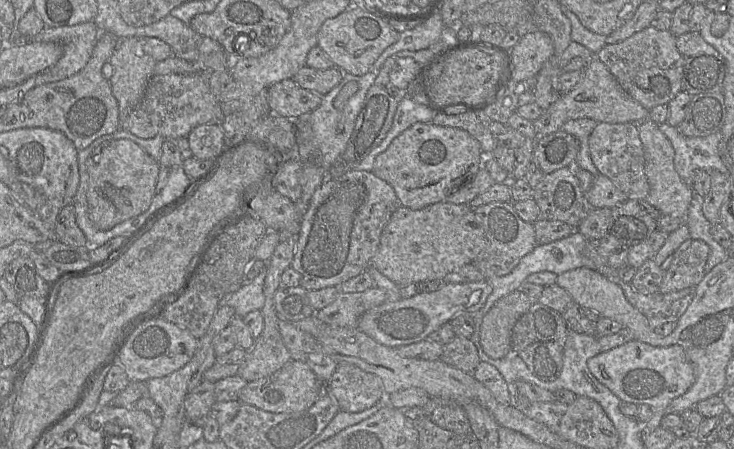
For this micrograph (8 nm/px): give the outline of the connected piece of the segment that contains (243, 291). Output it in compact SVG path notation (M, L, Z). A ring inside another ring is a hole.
M265 265L252 282L243 283L236 291L224 297L224 304L234 309L235 316L243 318L249 312L261 311L265 304L263 286L266 274L267 266Z

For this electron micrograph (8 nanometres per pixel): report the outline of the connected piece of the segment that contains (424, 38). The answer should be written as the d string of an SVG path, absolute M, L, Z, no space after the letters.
M440 10L429 19L419 23L411 30L401 32L399 40L388 46L371 67L371 72L378 75L386 59L401 51L418 51L438 44L447 36Z

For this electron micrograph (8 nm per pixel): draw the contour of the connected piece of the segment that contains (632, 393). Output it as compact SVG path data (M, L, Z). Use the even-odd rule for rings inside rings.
M632 340L590 358L587 366L591 374L621 401L636 405L647 404L657 410L666 410L672 400L686 393L695 382L694 369L680 345L655 347Z

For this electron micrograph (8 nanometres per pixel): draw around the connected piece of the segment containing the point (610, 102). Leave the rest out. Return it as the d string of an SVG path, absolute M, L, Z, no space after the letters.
M596 58L586 64L583 78L579 84L567 93L562 93L559 99L533 122L538 137L553 134L562 130L563 125L571 120L582 118L593 119L605 123L631 123L644 118L649 110L633 99L617 82L608 68Z

